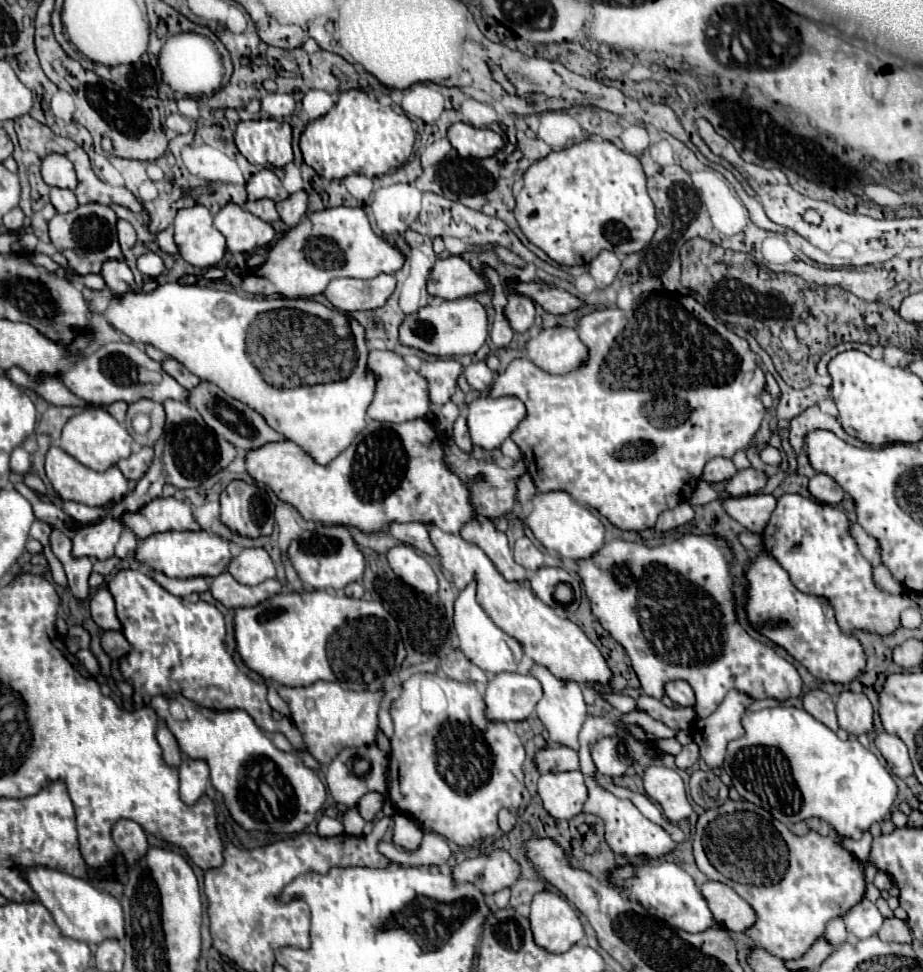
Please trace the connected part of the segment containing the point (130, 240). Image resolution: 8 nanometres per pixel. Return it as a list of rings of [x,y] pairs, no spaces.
[[[119,219],[119,223],[117,223],[117,237],[119,237],[119,245],[121,245],[123,251],[131,249],[135,245],[135,241],[137,241],[135,229],[131,227],[131,223],[127,223],[123,219]]]

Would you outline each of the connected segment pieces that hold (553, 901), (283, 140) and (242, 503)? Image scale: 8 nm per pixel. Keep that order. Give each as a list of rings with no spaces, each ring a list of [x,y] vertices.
[[[537,893],[531,901],[529,921],[537,945],[549,953],[563,953],[585,937],[577,911],[559,893]]]
[[[241,121],[235,131],[235,145],[253,165],[285,167],[293,161],[291,125],[285,121]]]
[[[231,481],[221,493],[221,521],[239,535],[269,535],[275,525],[273,503],[259,485]]]

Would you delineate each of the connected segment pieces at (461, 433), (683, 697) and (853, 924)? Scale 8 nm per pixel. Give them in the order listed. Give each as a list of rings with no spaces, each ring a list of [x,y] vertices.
[[[457,417],[455,425],[453,425],[453,441],[457,443],[459,449],[463,451],[471,451],[471,439],[469,439],[469,431],[467,431],[467,423],[465,423],[465,417]]]
[[[677,679],[677,681],[667,683],[665,693],[671,697],[671,701],[675,705],[681,705],[681,707],[693,707],[695,705],[695,693],[687,681]]]
[[[865,897],[855,907],[851,907],[851,911],[847,911],[847,915],[843,915],[843,919],[845,919],[847,931],[859,939],[867,939],[867,937],[875,935],[883,923],[883,917],[881,917],[879,909],[875,907],[875,903],[871,903]]]

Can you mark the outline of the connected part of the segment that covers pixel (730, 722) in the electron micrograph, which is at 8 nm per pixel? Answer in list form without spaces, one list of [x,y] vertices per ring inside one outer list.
[[[729,691],[715,713],[711,713],[707,719],[695,721],[691,737],[699,745],[701,759],[709,767],[721,767],[727,743],[743,735],[741,717],[751,701],[751,697],[739,691]]]

